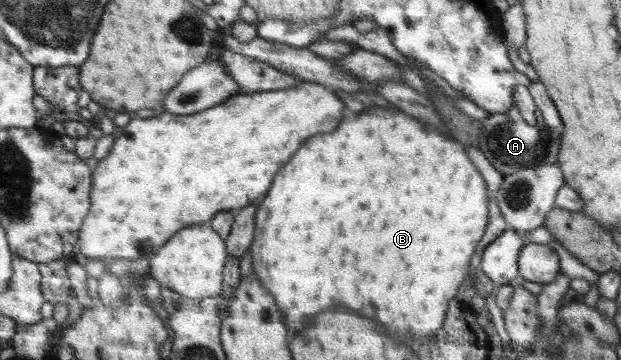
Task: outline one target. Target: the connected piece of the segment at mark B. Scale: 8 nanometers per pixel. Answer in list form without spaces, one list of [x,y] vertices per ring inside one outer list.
[[[372,108],[360,114],[349,114],[352,118],[346,118],[336,132],[308,139],[308,142],[296,151],[292,164],[288,164],[288,168],[284,168],[284,172],[276,176],[272,192],[267,192],[261,201],[255,220],[254,242],[249,248],[254,274],[275,297],[276,303],[282,309],[283,320],[294,332],[308,328],[316,314],[344,306],[352,308],[354,312],[360,312],[360,316],[372,316],[372,320],[388,324],[388,332],[392,332],[392,336],[396,338],[408,338],[408,334],[412,338],[433,338],[435,332],[443,326],[451,300],[469,274],[470,257],[475,254],[475,248],[487,228],[489,198],[486,194],[486,184],[468,158],[464,150],[465,145],[448,133],[440,132],[438,128],[432,128],[430,124],[424,124],[423,121],[407,116],[407,113],[396,108]]]

